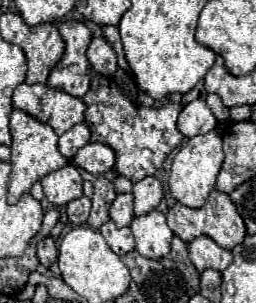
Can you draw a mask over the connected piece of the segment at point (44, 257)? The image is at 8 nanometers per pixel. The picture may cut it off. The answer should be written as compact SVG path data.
M45 237L43 241L37 243L37 257L45 267L51 267L57 261L57 245L51 237Z

